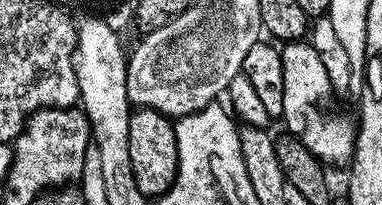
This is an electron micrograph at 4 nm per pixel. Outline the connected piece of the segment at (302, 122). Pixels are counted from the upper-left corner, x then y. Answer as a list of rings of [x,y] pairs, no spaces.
[[[289,42],[281,48],[281,61],[283,62],[283,114],[280,119],[289,127],[286,128],[288,135],[299,138],[299,142],[303,142],[303,146],[307,146],[307,150],[311,150],[311,154],[315,154],[315,158],[319,158],[324,165],[348,165],[352,161],[357,141],[357,124],[329,113],[329,103],[335,99],[334,90],[319,54],[315,54],[315,50],[308,42]]]

